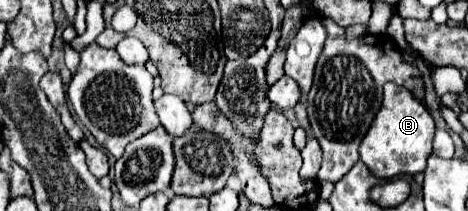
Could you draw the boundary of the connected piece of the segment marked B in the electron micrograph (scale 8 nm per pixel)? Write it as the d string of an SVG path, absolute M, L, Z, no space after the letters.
M387 83L383 105L361 141L359 157L379 179L391 179L403 173L415 175L425 169L427 153L431 153L433 133L435 121L427 113L427 109L413 97L413 93L405 87L397 87L395 83Z

